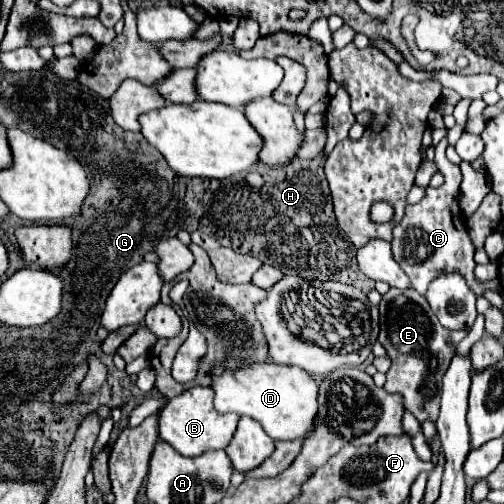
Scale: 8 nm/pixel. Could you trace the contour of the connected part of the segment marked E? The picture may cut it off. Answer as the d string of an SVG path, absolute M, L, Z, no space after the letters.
M388 290L380 302L380 344L388 352L392 366L384 388L404 396L404 406L420 420L436 420L440 412L440 382L446 374L458 342L468 332L446 330L416 290Z

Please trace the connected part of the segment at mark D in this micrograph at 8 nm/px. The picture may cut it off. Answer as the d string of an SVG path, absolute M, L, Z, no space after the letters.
M266 362L236 372L216 366L212 372L212 380L212 388L216 392L216 410L254 418L262 424L264 432L272 440L304 440L314 430L318 410L318 382L296 366Z

